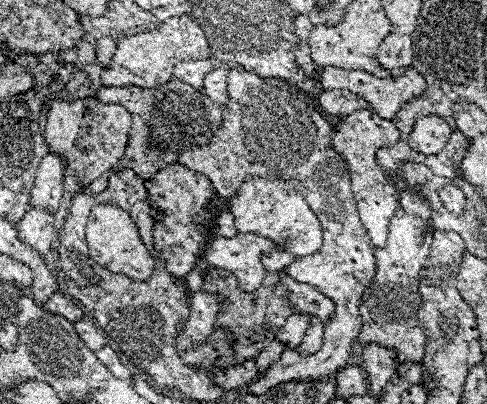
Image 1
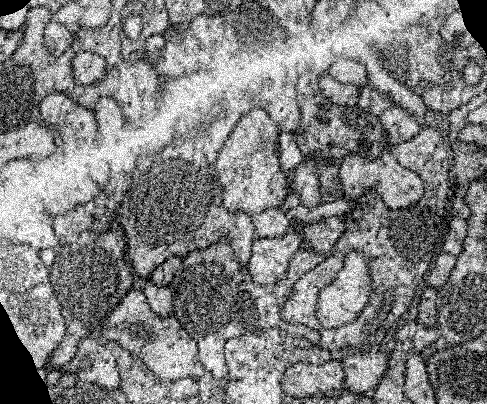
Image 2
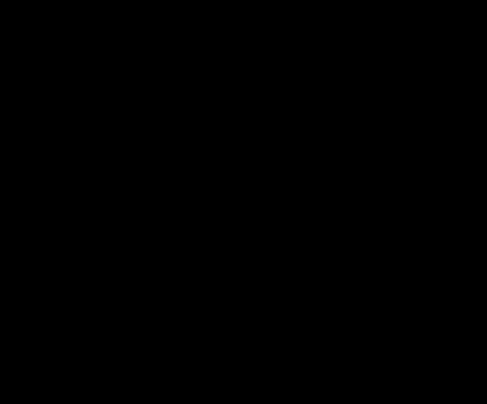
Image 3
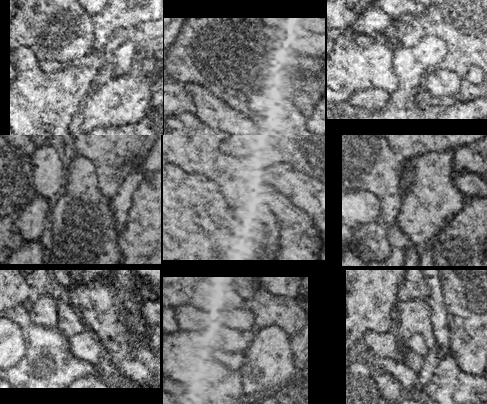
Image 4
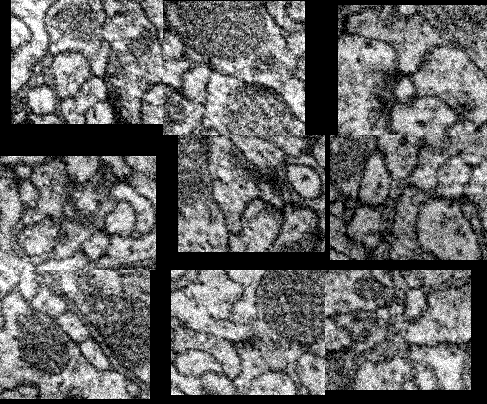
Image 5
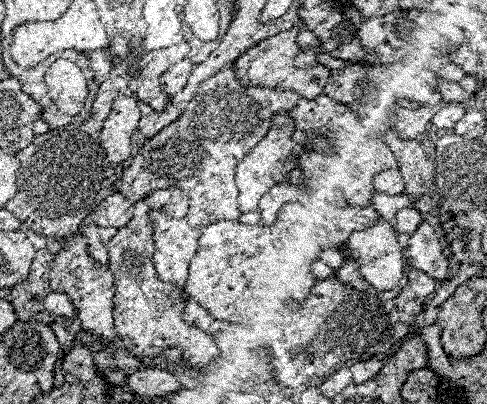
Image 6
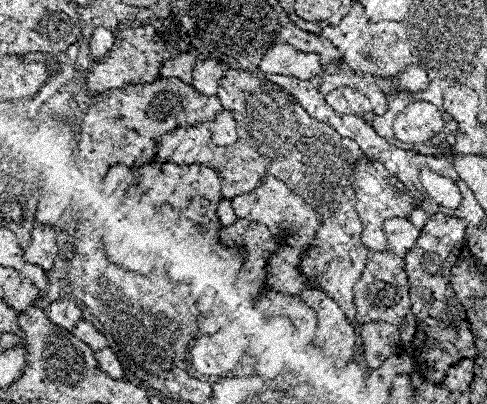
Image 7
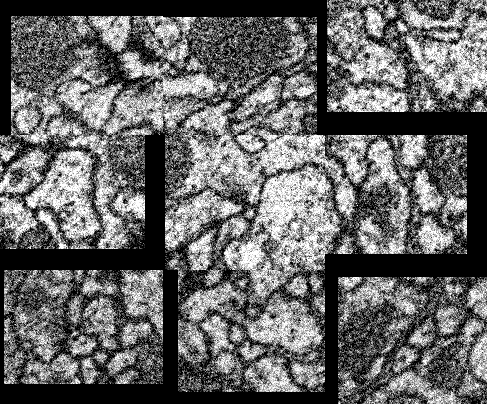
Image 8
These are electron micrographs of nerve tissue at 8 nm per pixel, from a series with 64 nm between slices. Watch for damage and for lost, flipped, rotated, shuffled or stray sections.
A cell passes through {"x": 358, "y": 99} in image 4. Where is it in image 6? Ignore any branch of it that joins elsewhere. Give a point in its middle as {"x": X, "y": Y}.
{"x": 177, "y": 78}

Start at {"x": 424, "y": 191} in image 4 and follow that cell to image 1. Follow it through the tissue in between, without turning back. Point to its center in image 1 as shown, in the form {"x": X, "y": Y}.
{"x": 363, "y": 133}

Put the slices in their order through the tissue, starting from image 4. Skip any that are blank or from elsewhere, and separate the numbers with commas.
4, 8, 6, 7, 5, 1, 2

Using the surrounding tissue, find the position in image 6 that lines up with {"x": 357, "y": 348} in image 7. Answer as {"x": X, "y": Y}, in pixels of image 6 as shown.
{"x": 420, "y": 109}

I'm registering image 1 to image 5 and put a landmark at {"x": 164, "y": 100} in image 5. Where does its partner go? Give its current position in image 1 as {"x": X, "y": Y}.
{"x": 184, "y": 100}

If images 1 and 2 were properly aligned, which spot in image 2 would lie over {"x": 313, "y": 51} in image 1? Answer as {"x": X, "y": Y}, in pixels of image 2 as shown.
{"x": 86, "y": 203}

